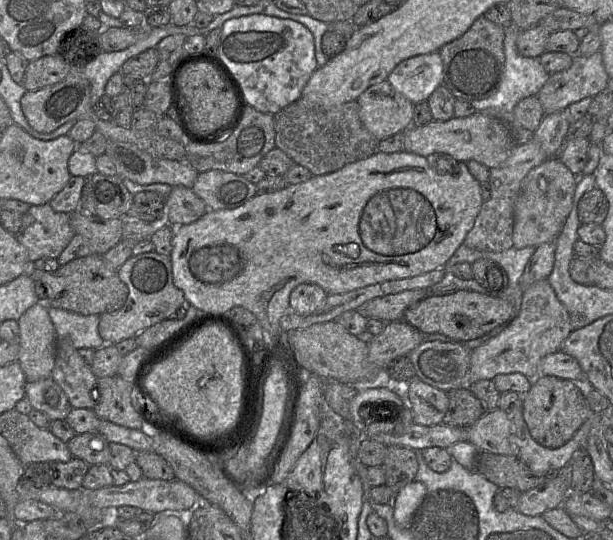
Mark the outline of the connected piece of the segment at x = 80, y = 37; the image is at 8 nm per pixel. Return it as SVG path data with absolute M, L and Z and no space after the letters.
M76 28L72 35L66 35L59 45L58 52L53 55L61 56L72 68L81 70L93 61L102 51L100 50L99 34Z

